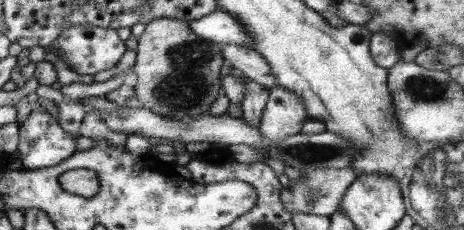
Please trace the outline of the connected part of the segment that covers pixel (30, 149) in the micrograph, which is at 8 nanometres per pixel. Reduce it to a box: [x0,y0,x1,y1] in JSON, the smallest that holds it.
[17,110,77,170]

